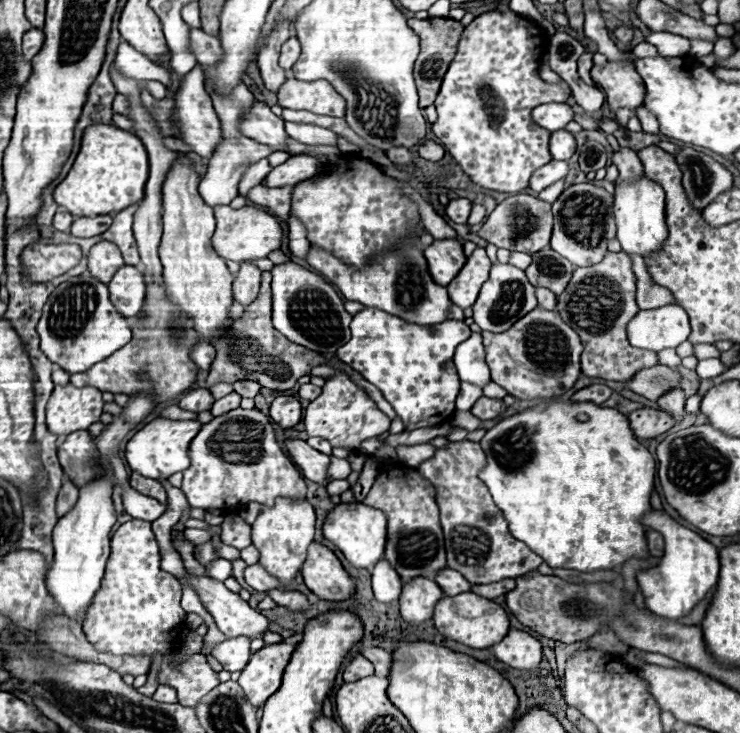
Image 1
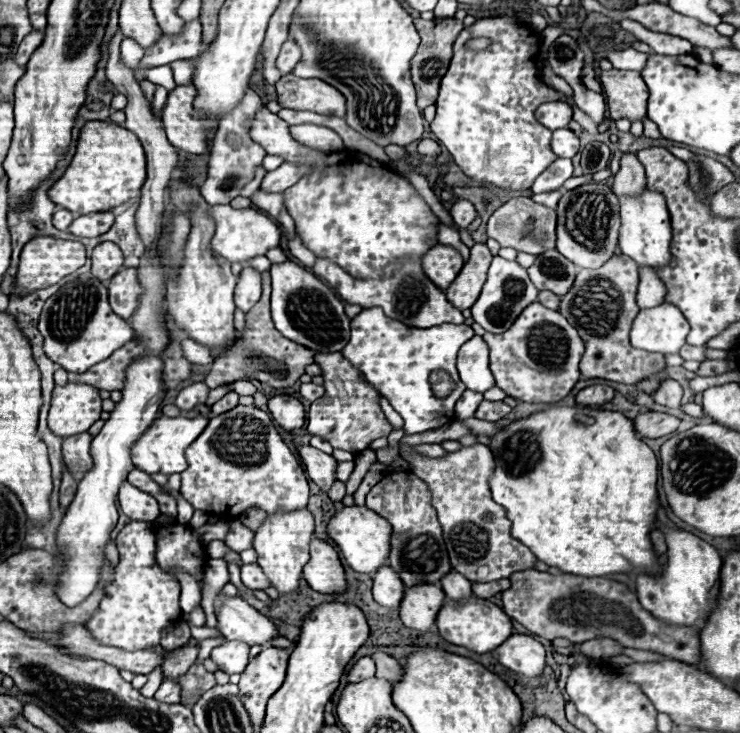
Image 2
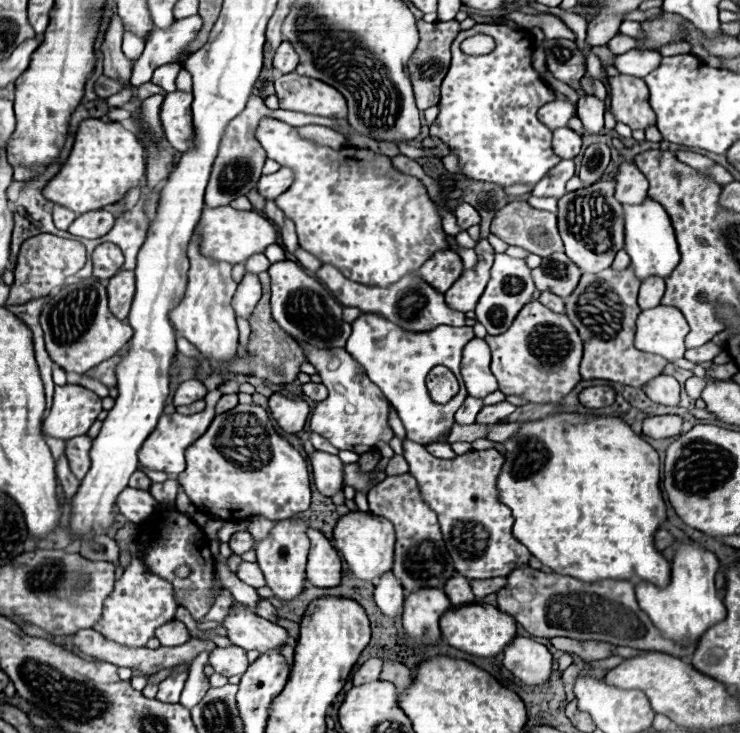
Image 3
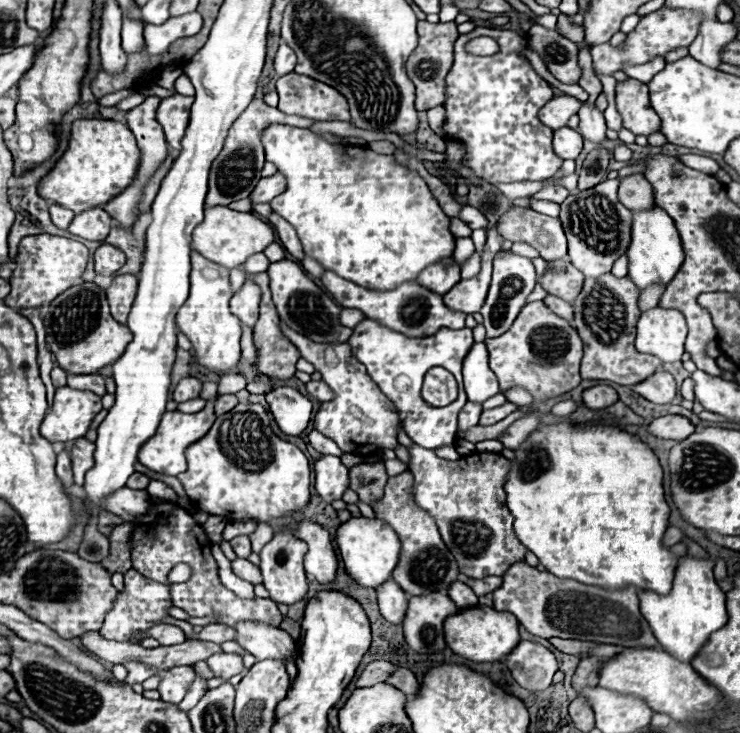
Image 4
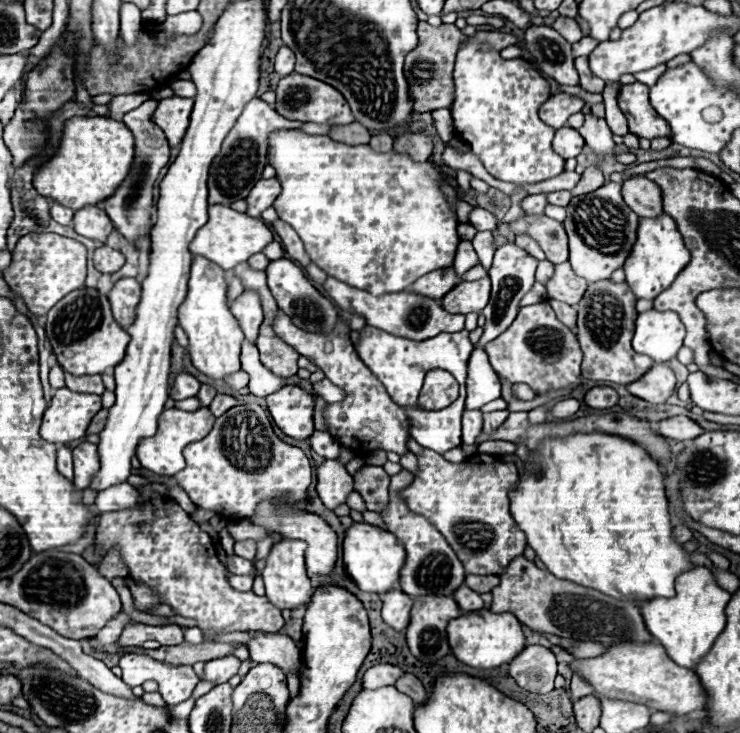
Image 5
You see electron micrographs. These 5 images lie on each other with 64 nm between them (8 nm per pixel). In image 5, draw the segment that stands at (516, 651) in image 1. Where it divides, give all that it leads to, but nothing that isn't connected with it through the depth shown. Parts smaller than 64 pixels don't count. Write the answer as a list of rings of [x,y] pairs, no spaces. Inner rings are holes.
[[[526,644],[524,650],[510,662],[510,676],[516,684],[534,694],[546,694],[554,690],[556,656],[538,644]]]

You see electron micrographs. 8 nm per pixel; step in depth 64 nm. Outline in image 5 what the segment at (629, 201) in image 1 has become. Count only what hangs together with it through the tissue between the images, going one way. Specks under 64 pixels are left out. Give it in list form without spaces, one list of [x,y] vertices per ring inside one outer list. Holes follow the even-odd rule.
[[[660,214],[656,218],[640,218],[640,238],[636,238],[636,246],[632,246],[628,262],[624,262],[626,282],[630,284],[636,298],[656,298],[676,280],[688,262],[690,252],[686,250],[682,234],[668,214]]]

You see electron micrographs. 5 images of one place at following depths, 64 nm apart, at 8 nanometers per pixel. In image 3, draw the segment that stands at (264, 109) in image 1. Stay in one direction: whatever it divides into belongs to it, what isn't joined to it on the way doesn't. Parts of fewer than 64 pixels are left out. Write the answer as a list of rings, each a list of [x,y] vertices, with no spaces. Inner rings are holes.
[[[264,118],[256,128],[256,138],[268,158],[294,170],[294,184],[276,198],[276,204],[290,220],[294,220],[300,246],[322,262],[336,266],[346,278],[372,286],[390,286],[404,274],[418,270],[436,250],[448,248],[442,218],[430,202],[426,188],[414,176],[398,172],[388,156],[378,156],[350,146],[344,146],[342,150],[318,146],[300,138],[294,126],[276,118]]]

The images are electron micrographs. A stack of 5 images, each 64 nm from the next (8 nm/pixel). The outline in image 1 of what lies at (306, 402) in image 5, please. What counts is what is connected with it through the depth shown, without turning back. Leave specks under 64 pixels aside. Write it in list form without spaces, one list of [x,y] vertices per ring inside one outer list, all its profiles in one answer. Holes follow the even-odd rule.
[[[278,396],[270,404],[270,418],[282,428],[292,428],[302,420],[302,406],[294,396]]]

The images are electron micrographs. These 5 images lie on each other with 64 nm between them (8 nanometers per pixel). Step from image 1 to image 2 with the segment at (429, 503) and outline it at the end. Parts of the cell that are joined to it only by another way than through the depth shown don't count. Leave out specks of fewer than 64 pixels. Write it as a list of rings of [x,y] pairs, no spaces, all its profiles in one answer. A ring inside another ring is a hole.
[[[410,470],[386,474],[366,496],[366,506],[392,524],[392,542],[390,542],[390,568],[402,578],[404,586],[416,584],[440,584],[440,578],[452,570],[446,546],[442,540],[442,528],[432,506],[432,496],[428,486],[416,478]]]

